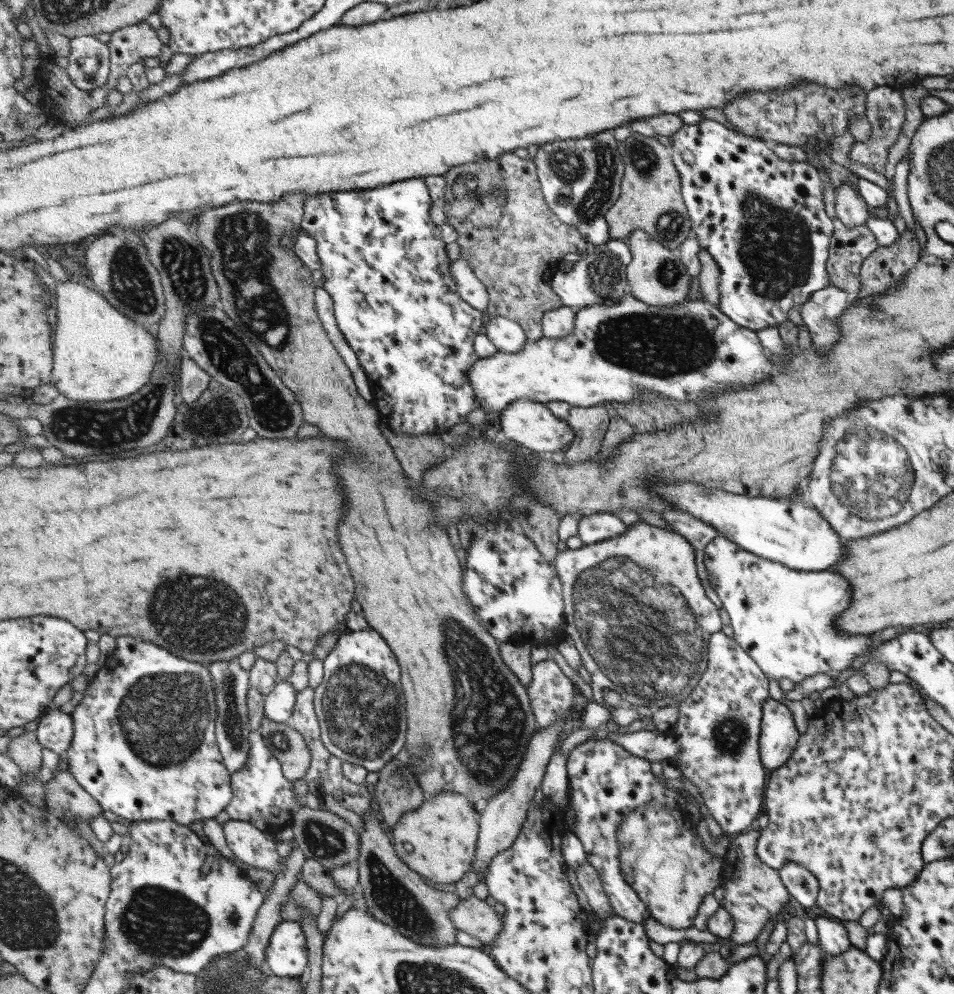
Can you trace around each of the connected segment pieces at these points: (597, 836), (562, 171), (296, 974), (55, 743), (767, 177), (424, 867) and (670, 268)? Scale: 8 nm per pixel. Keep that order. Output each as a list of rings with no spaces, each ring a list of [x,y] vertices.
[[[616,737],[590,739],[579,744],[568,756],[571,797],[568,810],[575,811],[576,816],[573,831],[583,843],[587,860],[599,871],[616,914],[631,922],[644,922],[650,918],[650,911],[622,873],[622,850],[618,841],[620,825],[627,814],[647,803],[655,802],[680,810],[685,810],[686,805],[685,798],[681,798],[673,789],[657,784],[655,777],[649,768],[649,761],[629,752],[618,744]]]
[[[609,129],[587,138],[559,140],[539,145],[534,161],[547,204],[561,222],[575,225],[596,246],[610,242],[610,224],[606,215],[619,201],[626,173],[624,155],[619,152],[616,129]]]
[[[282,921],[266,950],[266,961],[278,977],[305,978],[309,973],[310,942],[299,921]]]
[[[52,706],[40,719],[36,729],[40,743],[61,756],[65,756],[74,742],[74,717],[67,708]]]
[[[703,118],[697,124],[684,124],[668,137],[671,140],[669,151],[681,180],[683,202],[686,202],[687,215],[691,218],[691,232],[694,234],[692,241],[697,243],[701,250],[705,250],[713,258],[713,262],[717,263],[720,268],[718,284],[719,306],[717,306],[717,310],[723,316],[727,316],[731,322],[735,322],[735,324],[745,329],[755,332],[767,327],[778,329],[779,324],[788,320],[789,308],[801,307],[811,293],[829,285],[830,279],[825,270],[825,263],[828,258],[828,242],[832,235],[833,224],[827,217],[827,214],[825,214],[821,172],[806,160],[803,162],[793,162],[779,158],[771,150],[769,143],[729,130],[719,122],[709,119]]]
[[[441,793],[418,810],[406,812],[392,828],[394,847],[407,866],[420,875],[439,884],[459,882],[473,871],[477,858],[481,830],[480,810],[467,796],[458,793]]]
[[[634,230],[628,239],[628,246],[633,254],[627,273],[629,292],[649,306],[674,306],[679,302],[687,302],[690,294],[690,276],[680,259],[669,254],[669,249],[661,246],[661,243],[656,242],[644,230]]]

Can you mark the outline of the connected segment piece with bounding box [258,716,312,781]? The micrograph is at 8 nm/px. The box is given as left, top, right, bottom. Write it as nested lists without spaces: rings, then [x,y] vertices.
[[[265,716],[258,730],[266,745],[282,764],[290,781],[305,779],[312,763],[312,752],[301,731],[286,723],[273,722]]]

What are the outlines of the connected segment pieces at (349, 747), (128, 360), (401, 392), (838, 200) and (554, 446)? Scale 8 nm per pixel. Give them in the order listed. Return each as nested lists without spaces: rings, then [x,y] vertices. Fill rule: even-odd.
[[[370,627],[369,630],[350,630],[339,636],[335,647],[329,652],[325,659],[325,678],[317,689],[315,689],[314,704],[320,721],[322,730],[322,738],[325,746],[330,746],[331,751],[335,756],[338,756],[343,761],[352,762],[364,766],[368,771],[379,772],[395,757],[401,756],[405,751],[405,746],[408,738],[408,716],[405,700],[405,691],[403,691],[403,674],[401,664],[399,664],[398,655],[390,647],[389,643],[383,638],[383,635]]]
[[[66,278],[64,281],[55,280],[55,295],[56,300],[54,301],[53,311],[54,311],[54,341],[53,341],[53,351],[54,351],[54,372],[53,376],[50,378],[50,382],[56,386],[56,390],[60,394],[64,394],[67,398],[75,400],[81,400],[85,402],[109,402],[119,399],[126,399],[132,394],[138,393],[143,386],[149,385],[150,380],[153,378],[153,372],[155,365],[158,362],[158,339],[148,332],[143,326],[143,324],[137,324],[135,320],[127,317],[118,307],[115,307],[113,303],[106,297],[102,295],[99,291],[96,292],[94,289],[87,288],[83,284],[77,284],[77,282],[71,282],[70,278]]]
[[[411,178],[407,181],[395,182],[367,190],[335,191],[311,195],[307,200],[307,212],[303,218],[302,228],[318,243],[318,254],[321,259],[321,270],[326,278],[322,286],[334,300],[334,311],[341,332],[349,341],[351,348],[358,354],[361,366],[366,370],[369,382],[373,385],[371,392],[375,398],[375,406],[381,414],[381,422],[387,423],[393,430],[409,436],[422,434],[439,435],[455,424],[461,424],[467,420],[467,414],[477,410],[480,406],[475,396],[474,387],[470,385],[470,370],[475,362],[480,359],[474,347],[475,337],[486,326],[487,319],[483,311],[477,310],[471,303],[463,300],[458,291],[458,283],[451,276],[453,261],[447,256],[447,244],[443,242],[443,230],[441,225],[431,220],[431,206],[436,203],[431,200],[430,188],[424,178]]]
[[[849,182],[841,183],[835,190],[835,218],[845,226],[845,228],[853,228],[853,226],[864,225],[868,218],[868,207],[861,196],[851,188]]]
[[[532,400],[515,401],[500,413],[500,434],[522,444],[530,452],[549,455],[556,450],[565,450],[577,437],[574,427],[565,419],[557,418],[546,403]]]

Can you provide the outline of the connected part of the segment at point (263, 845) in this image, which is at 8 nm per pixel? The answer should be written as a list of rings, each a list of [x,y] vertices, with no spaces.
[[[230,819],[223,825],[223,832],[230,850],[236,858],[253,867],[278,875],[283,872],[285,859],[277,852],[277,843],[269,839],[266,831],[259,830],[252,822]]]

